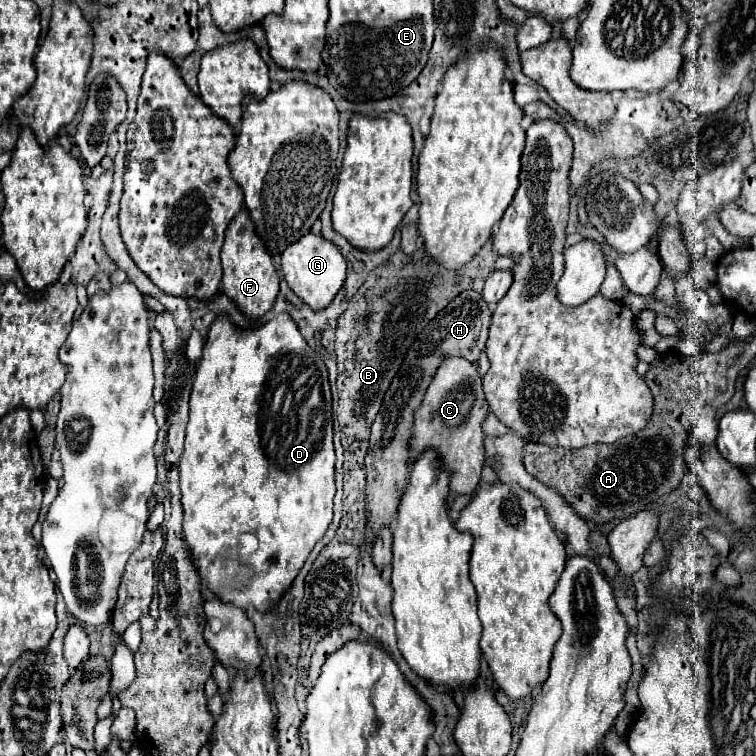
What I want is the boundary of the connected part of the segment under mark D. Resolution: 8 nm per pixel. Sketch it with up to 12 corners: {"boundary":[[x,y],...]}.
{"boundary":[[288,314],[208,330],[180,460],[206,600],[276,608],[336,494]]}

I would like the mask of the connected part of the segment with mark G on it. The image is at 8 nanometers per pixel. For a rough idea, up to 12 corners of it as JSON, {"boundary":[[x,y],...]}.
{"boundary":[[312,232],[282,254],[290,290],[324,310],[346,280],[340,248]]}

